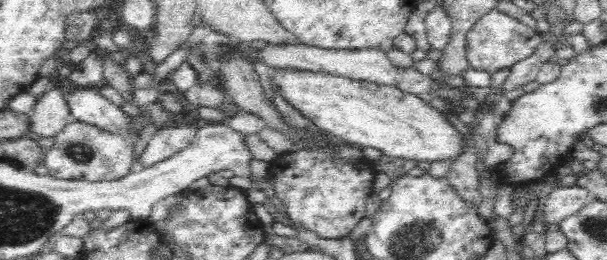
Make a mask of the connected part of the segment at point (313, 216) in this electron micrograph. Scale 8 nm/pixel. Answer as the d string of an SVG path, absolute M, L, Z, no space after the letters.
M302 149L282 154L269 162L268 174L276 178L275 196L284 204L287 217L324 239L341 239L349 235L366 217L366 204L372 195L372 162L363 158L356 164L330 159L326 151Z

